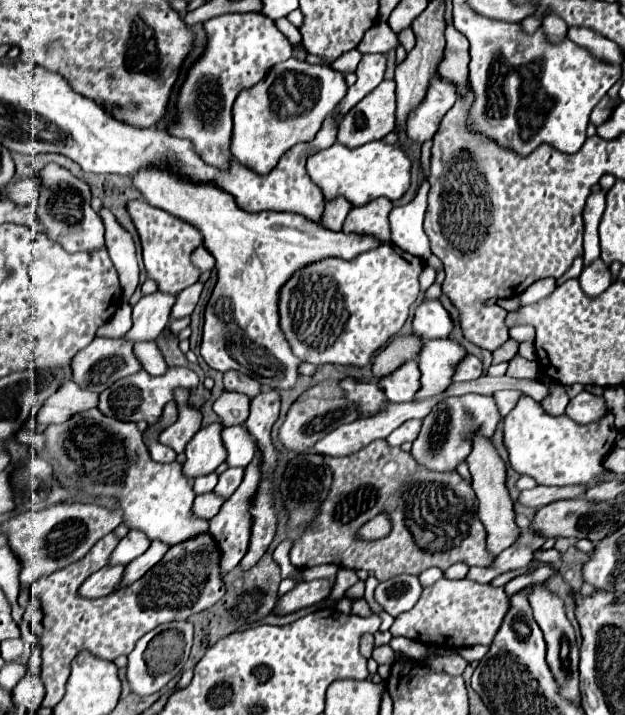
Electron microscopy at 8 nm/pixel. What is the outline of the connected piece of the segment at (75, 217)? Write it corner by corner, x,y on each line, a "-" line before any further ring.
48,163
40,171
38,179
40,179
40,195
32,203
32,207
38,213
38,221
42,225
44,235
50,241
58,243
62,249
66,249
68,253
96,249
98,245
104,245
102,219
90,207
90,199
92,199
90,185
84,183
82,179
74,177
68,169
56,165
56,163

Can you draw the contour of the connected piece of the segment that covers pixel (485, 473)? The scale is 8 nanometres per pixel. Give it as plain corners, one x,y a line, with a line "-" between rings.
486,437
474,439
474,449
472,449
470,457
466,459
466,463
470,467
472,487
474,487
476,497
478,497
478,517
480,517
480,521
486,527
486,533
488,533
486,549
488,549
490,555
498,555
504,549
512,547
522,533
522,529
516,525
514,503
512,503
508,489
506,489
506,465
500,459
500,455
496,453
490,439
486,439

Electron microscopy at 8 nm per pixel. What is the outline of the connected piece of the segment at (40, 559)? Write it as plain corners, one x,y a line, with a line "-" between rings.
60,503
48,509
40,509
40,511
24,511
4,521
2,529
4,529
4,535
8,537
8,547
20,559
20,565
22,565
20,569
22,591
18,595
18,605
20,607
28,605
32,585
42,575
50,575
58,569
64,569
80,561
98,539
114,531
120,523
122,523
120,509
108,511
104,507
90,505
90,503
70,503
70,505

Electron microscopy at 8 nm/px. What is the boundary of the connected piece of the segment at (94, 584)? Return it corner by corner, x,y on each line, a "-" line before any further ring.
104,567
96,573
92,573
78,589
80,597
86,599
98,599
104,595
110,595
114,591
114,587
120,583
124,567

